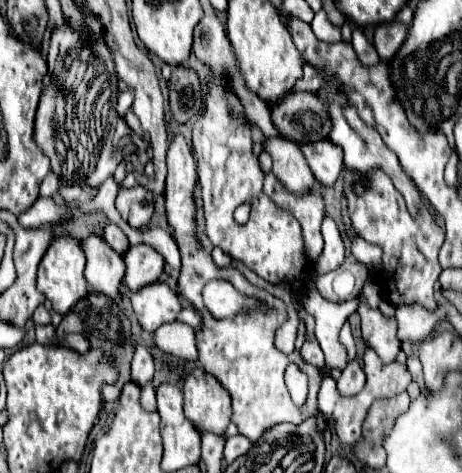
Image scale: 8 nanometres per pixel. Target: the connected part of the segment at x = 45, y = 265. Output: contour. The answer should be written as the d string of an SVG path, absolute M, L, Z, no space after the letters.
M68 233L52 239L38 267L38 291L52 301L54 311L64 315L78 299L82 299L82 295L86 295L88 285L84 279L84 267L86 267L86 259L80 249L80 241L72 239Z

